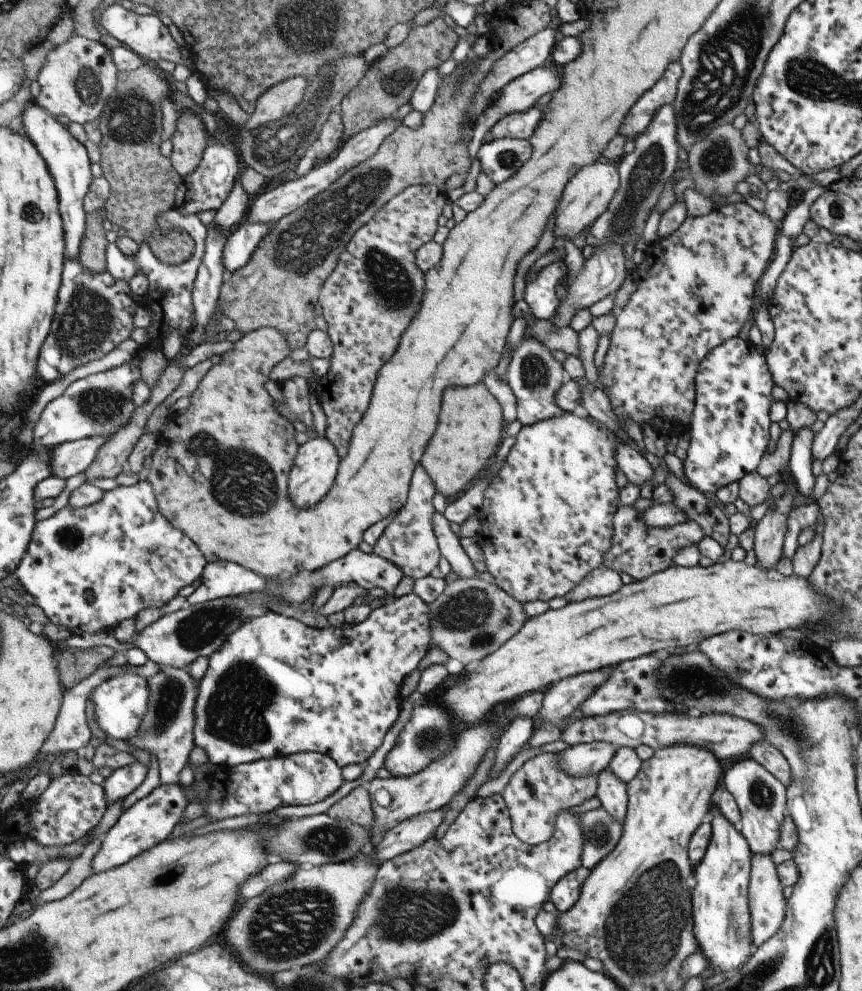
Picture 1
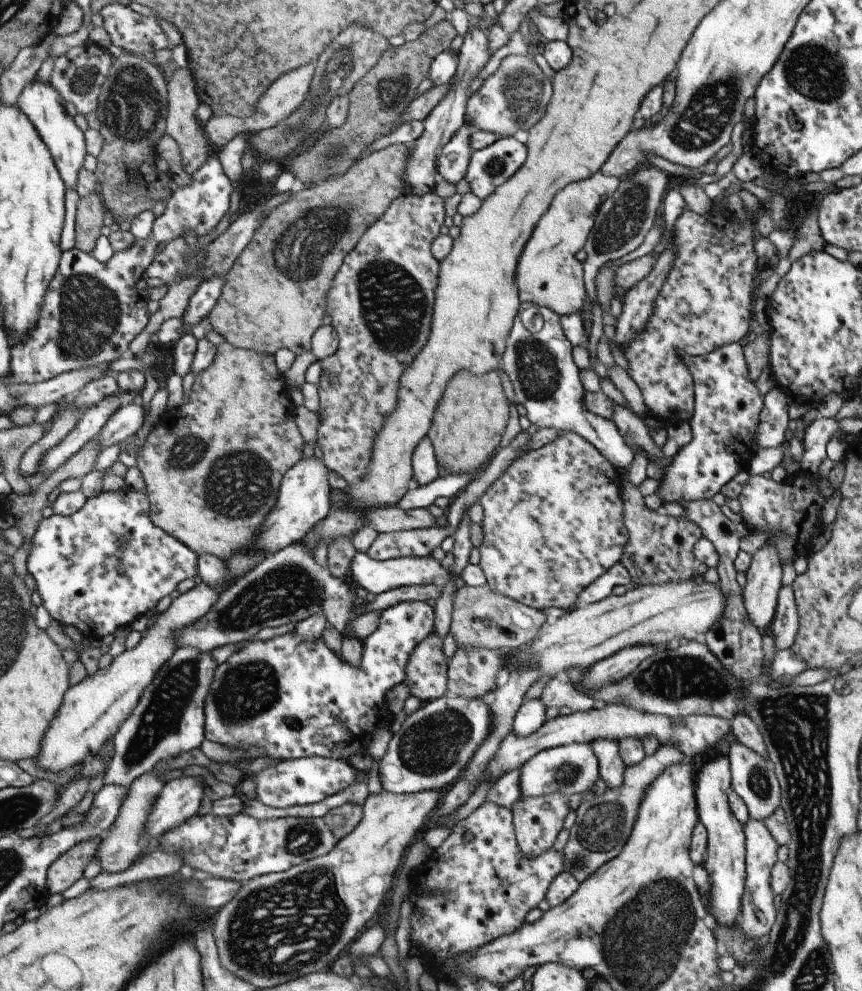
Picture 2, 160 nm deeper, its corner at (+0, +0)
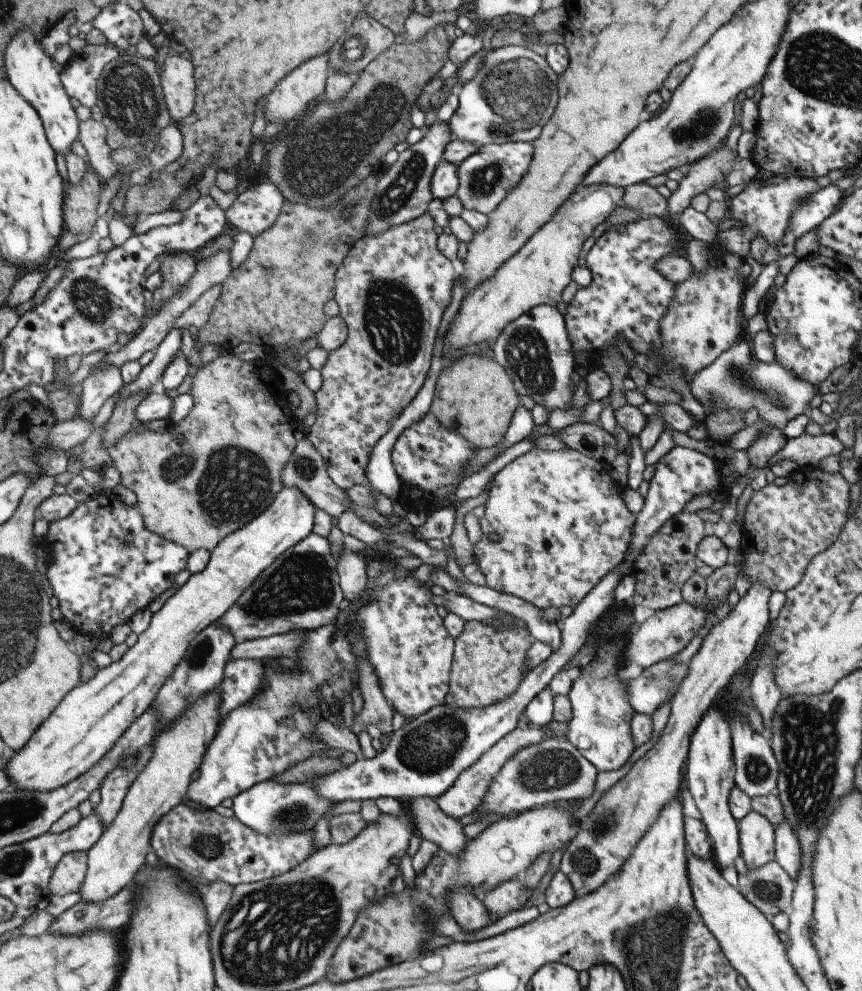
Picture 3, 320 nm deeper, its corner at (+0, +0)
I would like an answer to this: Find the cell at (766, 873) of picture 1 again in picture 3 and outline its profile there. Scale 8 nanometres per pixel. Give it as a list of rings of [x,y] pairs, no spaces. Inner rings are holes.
[[[749,811],[737,826],[740,856],[747,869],[774,860],[774,827],[761,813]]]

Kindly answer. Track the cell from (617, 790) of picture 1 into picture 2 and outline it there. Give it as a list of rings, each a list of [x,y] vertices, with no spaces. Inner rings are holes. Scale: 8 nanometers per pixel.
[[[597,737],[589,744],[598,762],[598,778],[604,780],[606,787],[618,787],[622,781],[625,768],[618,753],[618,742]]]

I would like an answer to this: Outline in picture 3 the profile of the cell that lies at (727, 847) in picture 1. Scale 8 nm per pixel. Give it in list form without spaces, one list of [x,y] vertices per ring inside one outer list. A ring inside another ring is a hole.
[[[709,706],[701,715],[689,739],[687,760],[685,760],[685,788],[701,815],[709,842],[712,846],[712,860],[722,872],[733,866],[733,860],[740,855],[737,821],[731,816],[728,796],[734,785],[734,762],[730,730],[719,709]]]

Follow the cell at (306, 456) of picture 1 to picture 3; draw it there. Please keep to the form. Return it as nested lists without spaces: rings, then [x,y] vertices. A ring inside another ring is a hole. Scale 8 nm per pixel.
[[[281,487],[267,508],[251,518],[241,528],[225,535],[210,552],[205,568],[190,574],[187,582],[164,601],[151,615],[147,628],[137,635],[137,640],[123,656],[110,665],[98,669],[96,675],[72,688],[55,708],[44,726],[32,736],[28,746],[9,753],[7,776],[12,781],[11,790],[52,791],[62,787],[87,772],[119,740],[125,729],[152,704],[162,684],[172,675],[189,643],[206,626],[218,618],[239,598],[239,595],[287,548],[297,544],[312,531],[314,506],[296,488]]]

